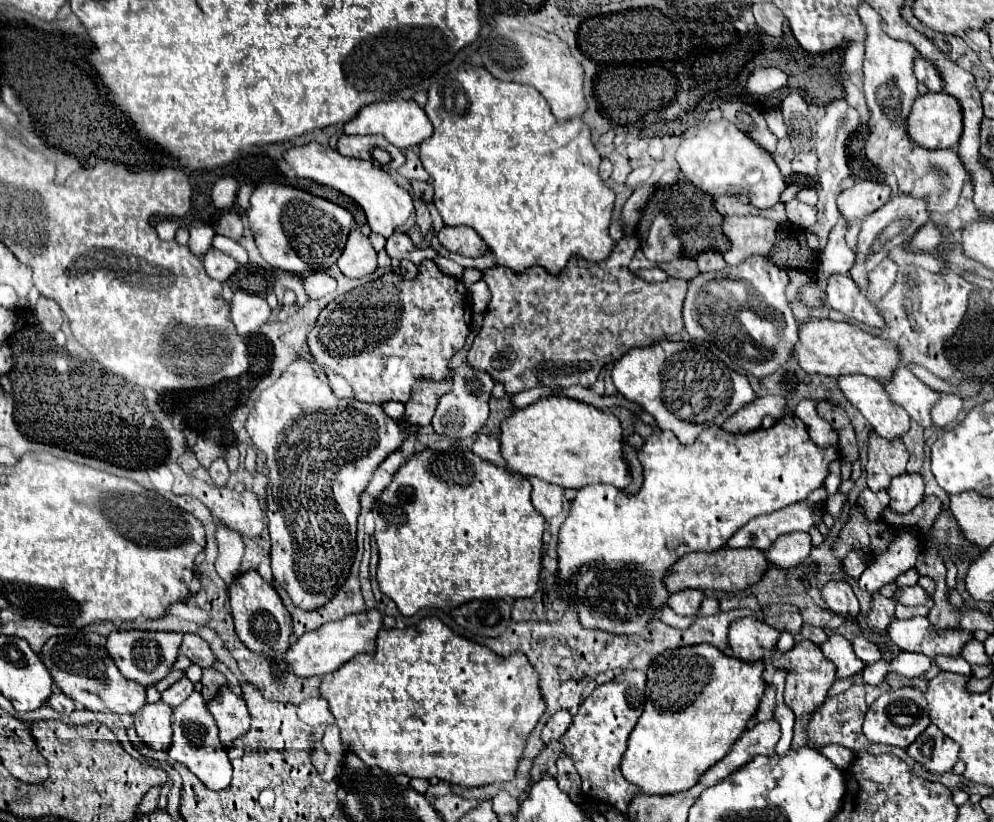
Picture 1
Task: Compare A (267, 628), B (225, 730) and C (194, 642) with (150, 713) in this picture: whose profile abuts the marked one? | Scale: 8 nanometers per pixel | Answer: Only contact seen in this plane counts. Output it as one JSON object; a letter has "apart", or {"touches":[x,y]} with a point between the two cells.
{"A":"apart","B":"apart","C":"apart"}

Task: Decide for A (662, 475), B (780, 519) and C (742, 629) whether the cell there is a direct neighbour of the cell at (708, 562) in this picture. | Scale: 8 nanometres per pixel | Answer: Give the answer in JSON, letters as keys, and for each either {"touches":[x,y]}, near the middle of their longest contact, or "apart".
{"A":{"touches":[680,557]},"B":{"touches":[745,547]},"C":"apart"}

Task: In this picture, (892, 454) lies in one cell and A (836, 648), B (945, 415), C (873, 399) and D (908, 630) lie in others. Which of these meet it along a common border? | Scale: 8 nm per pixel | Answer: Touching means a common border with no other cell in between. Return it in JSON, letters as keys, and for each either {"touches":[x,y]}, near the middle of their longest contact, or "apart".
{"A":"apart","B":"apart","C":{"touches":[885,437]},"D":"apart"}

